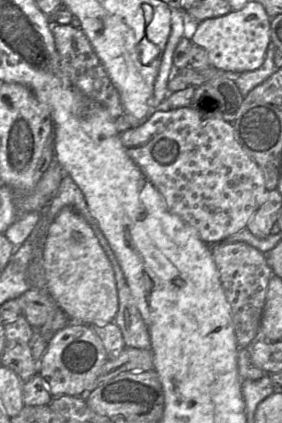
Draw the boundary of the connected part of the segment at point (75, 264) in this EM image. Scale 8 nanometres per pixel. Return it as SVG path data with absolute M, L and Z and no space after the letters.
M64 206L59 211L45 231L43 264L47 292L68 315L71 324L104 326L114 322L119 308L119 300L112 264L91 225L69 206Z

